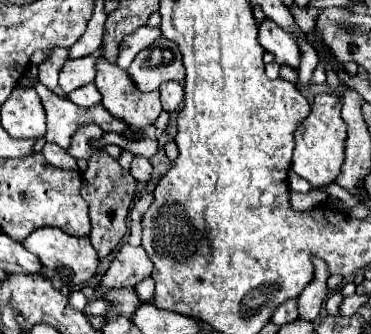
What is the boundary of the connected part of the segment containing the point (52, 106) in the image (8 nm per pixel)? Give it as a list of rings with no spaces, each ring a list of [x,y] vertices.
[[[37,84],[35,90],[37,90],[41,104],[47,112],[47,136],[45,136],[45,140],[53,142],[61,148],[69,148],[71,136],[77,132],[79,126],[97,124],[97,120],[103,120],[103,132],[121,134],[127,128],[123,120],[113,118],[101,104],[97,104],[93,108],[81,108],[67,98],[59,98],[43,84]]]

